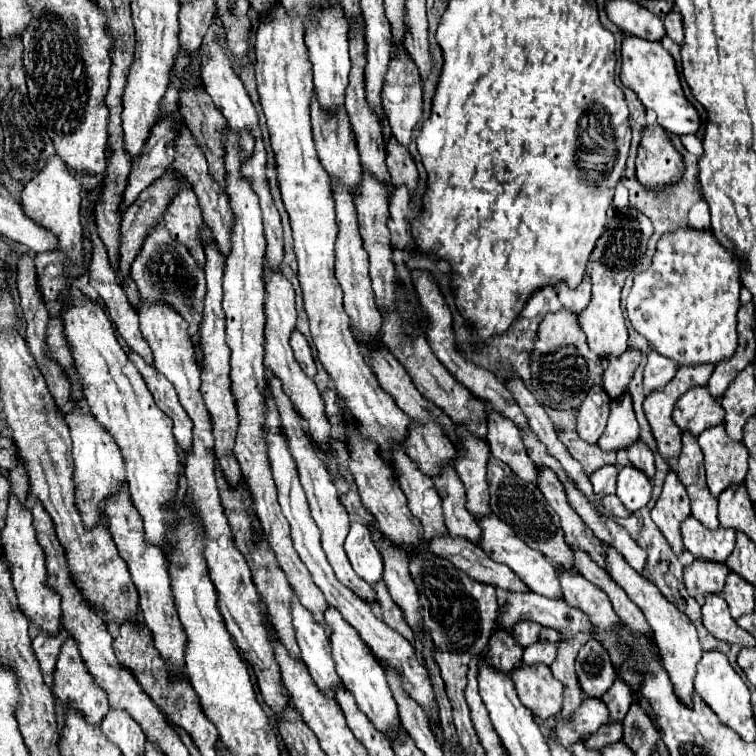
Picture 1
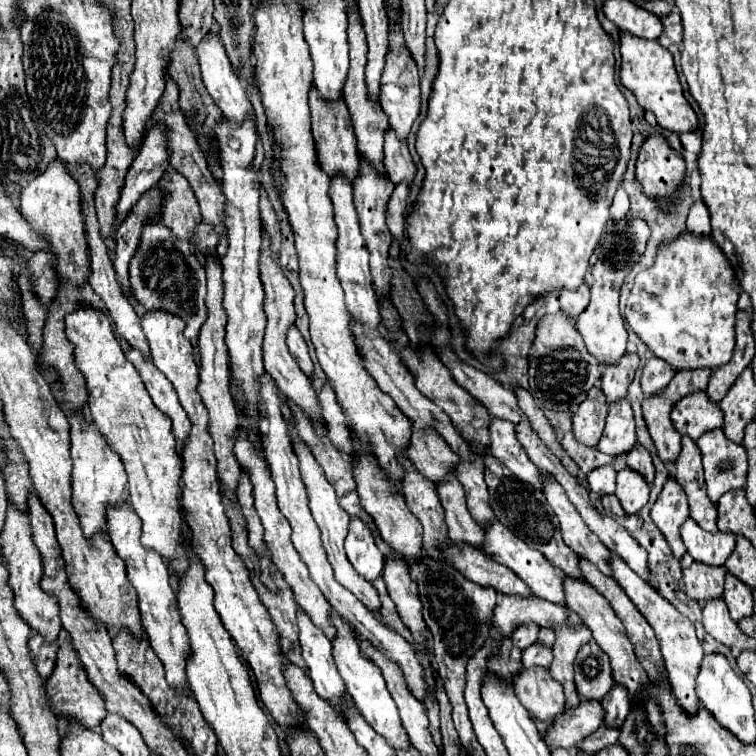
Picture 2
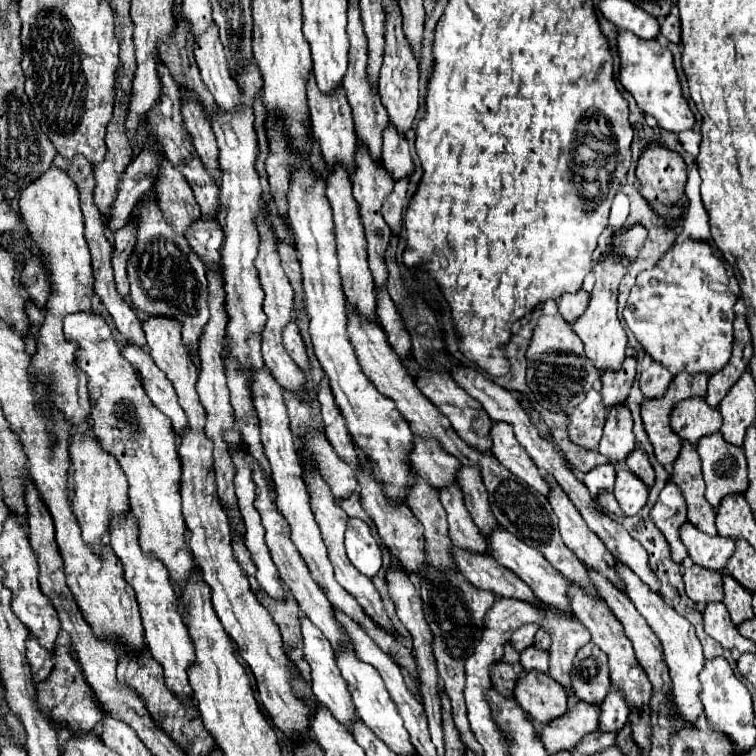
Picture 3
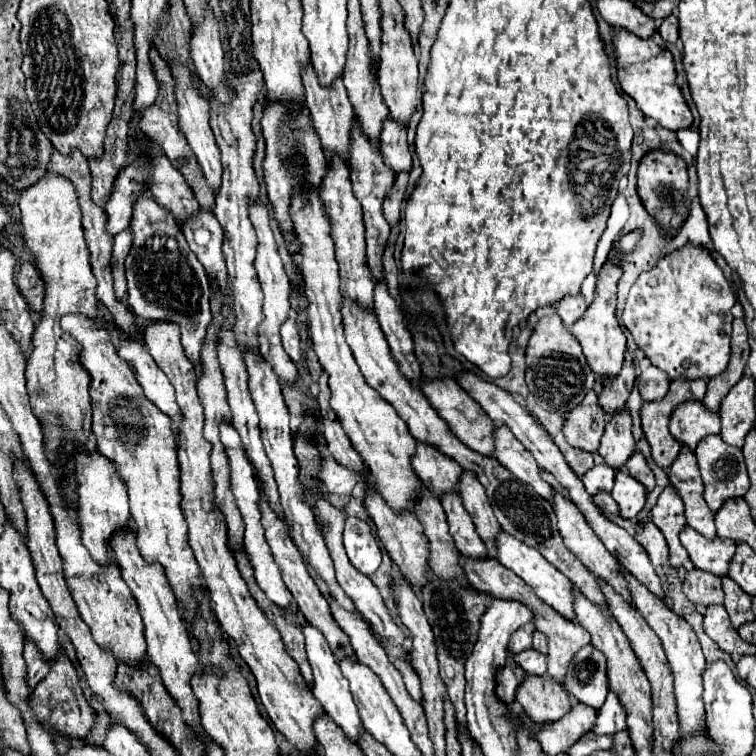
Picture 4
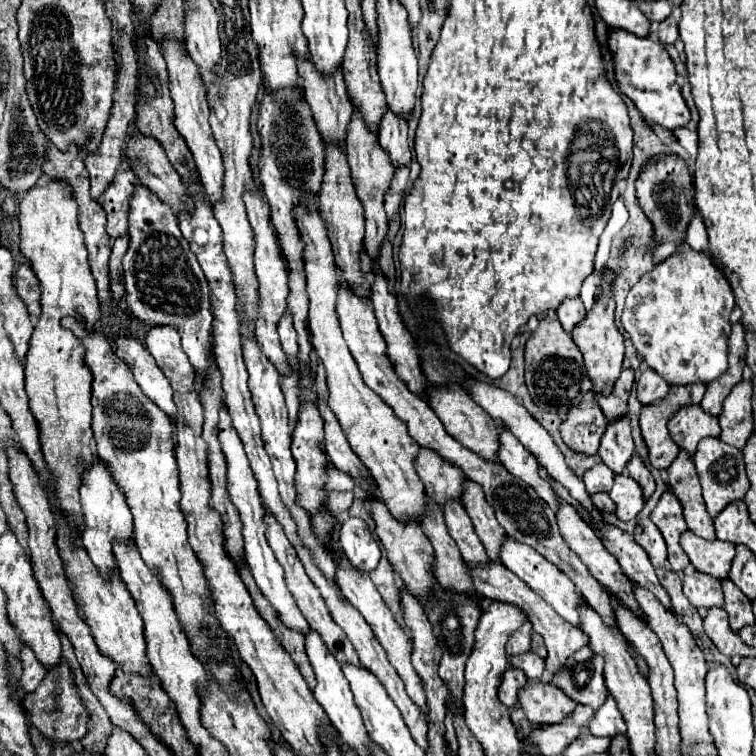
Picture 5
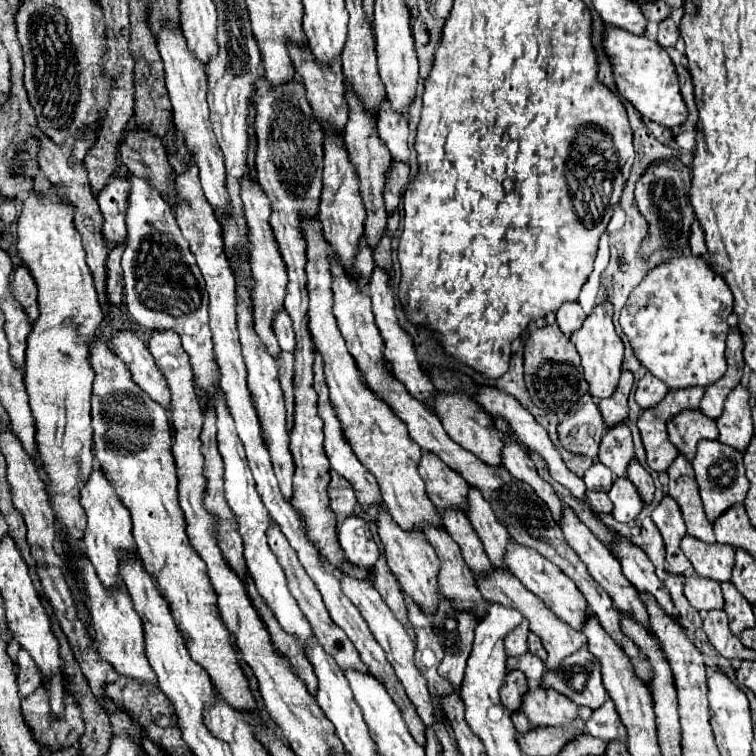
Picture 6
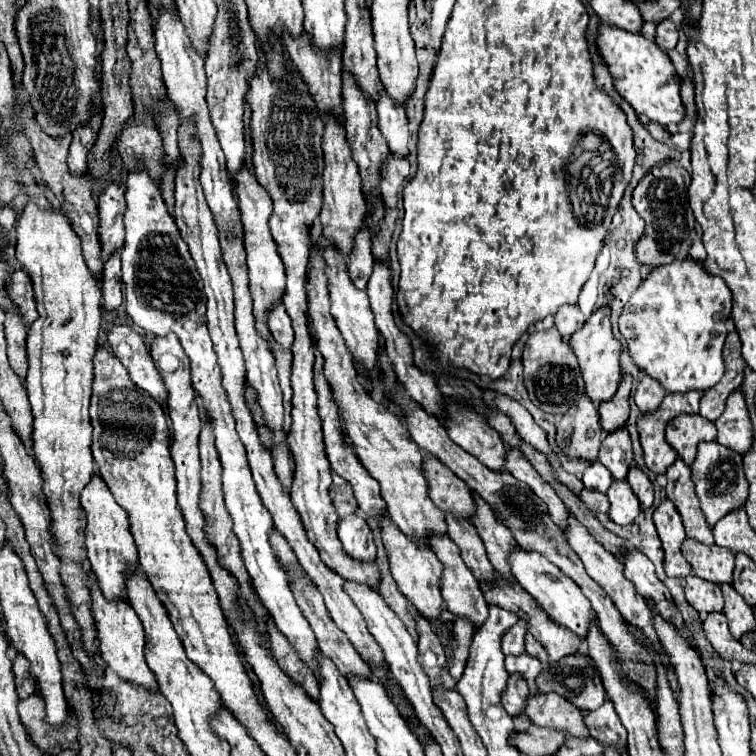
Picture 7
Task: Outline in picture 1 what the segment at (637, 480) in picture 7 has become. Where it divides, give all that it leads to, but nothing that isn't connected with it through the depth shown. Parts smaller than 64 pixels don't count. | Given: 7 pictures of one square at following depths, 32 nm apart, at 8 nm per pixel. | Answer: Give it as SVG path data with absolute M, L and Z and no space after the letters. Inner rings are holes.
M634 442L626 448L630 464L636 464L636 468L642 468L648 478L654 478L654 452L644 442Z

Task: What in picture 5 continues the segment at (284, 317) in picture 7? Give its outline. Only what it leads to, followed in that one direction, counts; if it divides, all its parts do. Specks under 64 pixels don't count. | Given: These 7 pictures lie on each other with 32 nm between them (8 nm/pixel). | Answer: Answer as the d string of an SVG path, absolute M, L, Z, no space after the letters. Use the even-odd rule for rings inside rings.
M286 312L284 320L280 320L280 328L278 328L278 334L280 334L280 344L284 348L284 352L288 356L292 356L294 360L298 360L298 334L294 330L294 324L292 324L292 314Z

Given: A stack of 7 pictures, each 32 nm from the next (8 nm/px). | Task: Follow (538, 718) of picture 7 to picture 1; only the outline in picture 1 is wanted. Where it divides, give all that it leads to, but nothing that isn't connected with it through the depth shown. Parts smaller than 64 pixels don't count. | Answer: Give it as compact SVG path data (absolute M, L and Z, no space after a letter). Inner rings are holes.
M520 664L510 672L516 692L524 706L528 706L538 718L552 718L562 708L562 684L554 680L550 666L546 664Z

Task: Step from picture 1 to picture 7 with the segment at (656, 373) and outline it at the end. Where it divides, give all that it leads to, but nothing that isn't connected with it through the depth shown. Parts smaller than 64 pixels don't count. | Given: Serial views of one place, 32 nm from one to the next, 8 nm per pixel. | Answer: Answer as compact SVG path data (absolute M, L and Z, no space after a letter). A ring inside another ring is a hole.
M644 376L638 386L636 386L636 392L634 392L634 402L636 406L640 408L640 412L652 412L660 406L662 398L666 396L666 390L664 386L658 384L658 380L654 380L652 376Z

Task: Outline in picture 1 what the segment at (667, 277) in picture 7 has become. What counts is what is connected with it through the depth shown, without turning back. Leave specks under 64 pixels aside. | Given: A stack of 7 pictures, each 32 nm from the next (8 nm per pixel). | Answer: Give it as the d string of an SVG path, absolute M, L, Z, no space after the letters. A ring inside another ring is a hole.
M690 226L668 232L660 238L652 266L634 278L634 286L626 298L626 316L632 326L646 336L646 340L664 356L682 364L718 364L732 356L738 348L736 324L740 308L740 280L742 264L740 258L724 248L712 230L696 230Z

